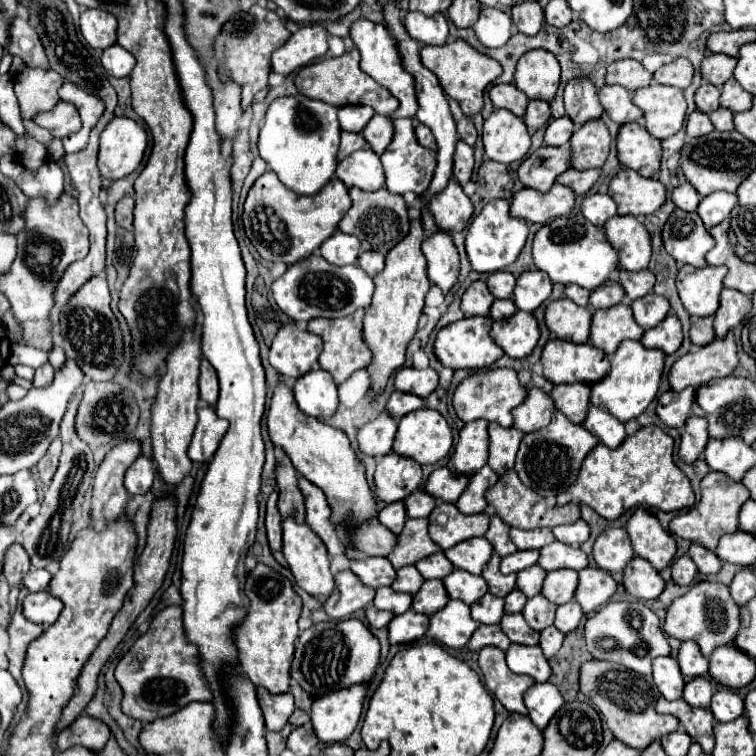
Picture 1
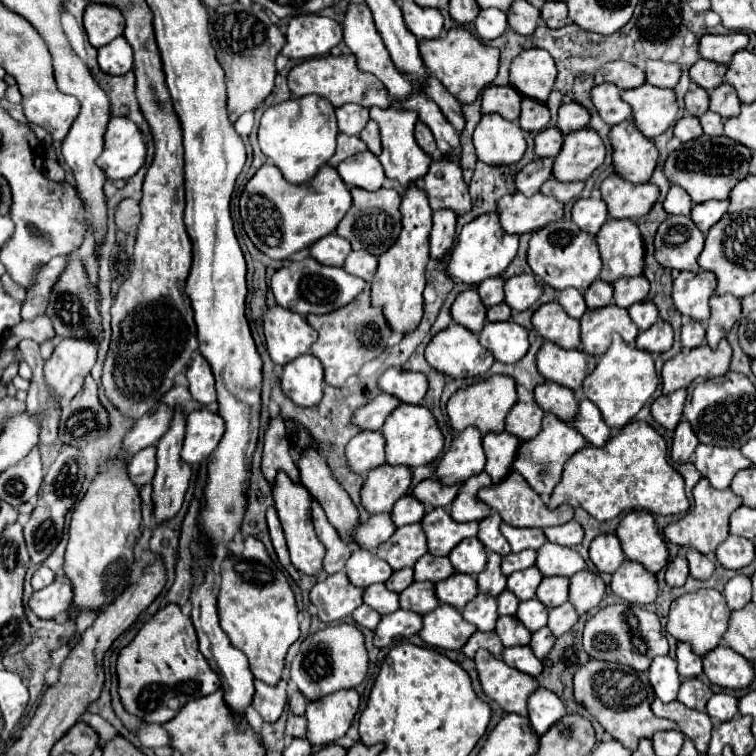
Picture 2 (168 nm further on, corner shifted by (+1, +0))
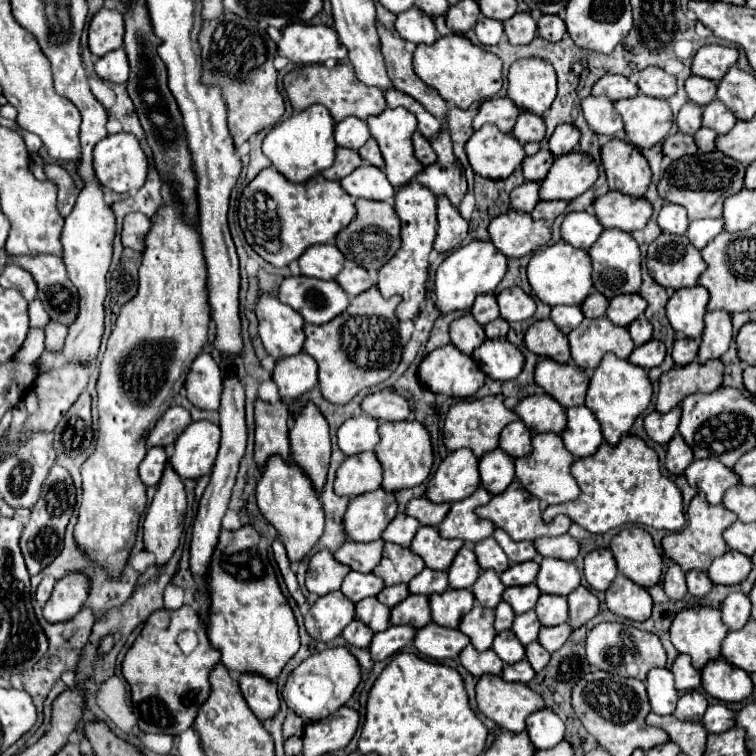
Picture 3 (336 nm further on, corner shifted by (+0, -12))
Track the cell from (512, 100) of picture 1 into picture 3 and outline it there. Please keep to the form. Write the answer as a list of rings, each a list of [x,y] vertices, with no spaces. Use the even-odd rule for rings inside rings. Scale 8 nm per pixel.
[[[492,98],[482,102],[476,118],[474,118],[474,130],[482,128],[484,124],[494,124],[500,128],[500,132],[510,134],[520,110],[514,106],[510,98]]]

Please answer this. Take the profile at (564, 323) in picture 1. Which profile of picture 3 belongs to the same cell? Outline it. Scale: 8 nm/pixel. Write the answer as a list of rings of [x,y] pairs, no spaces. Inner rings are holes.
[[[550,318],[534,322],[524,336],[524,344],[538,356],[552,358],[556,362],[570,362],[570,344],[564,332],[552,324]]]

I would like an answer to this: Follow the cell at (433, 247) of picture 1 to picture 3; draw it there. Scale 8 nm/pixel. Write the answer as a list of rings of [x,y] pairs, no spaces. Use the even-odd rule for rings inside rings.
[[[438,198],[438,234],[434,240],[434,250],[444,254],[452,248],[458,248],[466,238],[468,222],[460,216],[460,212],[444,198]]]

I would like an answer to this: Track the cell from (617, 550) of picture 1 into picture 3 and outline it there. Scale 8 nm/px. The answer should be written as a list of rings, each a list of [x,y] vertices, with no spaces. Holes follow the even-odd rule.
[[[610,548],[592,550],[584,558],[584,578],[588,580],[592,588],[606,590],[616,578],[616,574],[618,574],[618,568],[616,568],[616,560]]]

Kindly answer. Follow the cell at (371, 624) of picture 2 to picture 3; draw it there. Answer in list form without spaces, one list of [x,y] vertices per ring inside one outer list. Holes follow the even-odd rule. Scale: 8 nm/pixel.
[[[352,620],[352,622],[344,628],[342,636],[344,636],[350,644],[354,644],[354,646],[368,648],[368,644],[372,642],[374,632],[372,632],[370,628],[366,628],[366,624],[364,624],[364,622],[360,622],[360,620]]]

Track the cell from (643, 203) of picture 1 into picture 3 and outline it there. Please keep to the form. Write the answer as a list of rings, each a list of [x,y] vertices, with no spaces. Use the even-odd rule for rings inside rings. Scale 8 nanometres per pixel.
[[[610,190],[596,198],[596,218],[604,228],[618,228],[622,232],[636,232],[648,224],[652,204],[644,198],[632,198],[622,192]]]

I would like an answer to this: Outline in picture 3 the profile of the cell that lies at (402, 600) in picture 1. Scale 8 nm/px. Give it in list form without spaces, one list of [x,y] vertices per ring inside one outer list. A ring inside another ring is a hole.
[[[376,598],[360,600],[360,604],[356,604],[356,616],[372,632],[382,632],[384,628],[390,626],[390,608],[380,604]]]

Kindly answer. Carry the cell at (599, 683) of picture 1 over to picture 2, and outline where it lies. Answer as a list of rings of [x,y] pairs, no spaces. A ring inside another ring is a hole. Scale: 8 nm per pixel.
[[[589,660],[575,674],[575,700],[603,726],[603,730],[621,742],[627,750],[635,750],[639,738],[651,738],[659,730],[675,730],[673,720],[657,718],[651,712],[651,700],[655,692],[647,672],[637,672],[623,664],[605,664],[601,660]]]

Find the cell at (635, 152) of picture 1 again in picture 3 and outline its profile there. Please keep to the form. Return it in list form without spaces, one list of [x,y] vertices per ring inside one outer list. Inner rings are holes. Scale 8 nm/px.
[[[612,138],[602,146],[602,164],[610,190],[620,190],[628,196],[644,196],[652,172],[642,156],[642,150],[626,140]]]

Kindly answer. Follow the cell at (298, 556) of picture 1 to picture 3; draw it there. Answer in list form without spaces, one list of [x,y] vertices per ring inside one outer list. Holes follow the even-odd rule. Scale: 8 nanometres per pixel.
[[[272,456],[256,486],[256,500],[264,518],[278,530],[290,562],[302,562],[312,552],[324,530],[322,502],[314,494],[308,476],[292,460],[286,462],[280,456]]]

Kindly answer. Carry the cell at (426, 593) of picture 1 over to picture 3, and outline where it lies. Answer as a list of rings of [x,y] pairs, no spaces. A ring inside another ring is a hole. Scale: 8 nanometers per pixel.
[[[410,594],[406,600],[392,608],[390,616],[392,624],[410,624],[414,628],[424,628],[424,624],[432,622],[428,596],[414,596]]]

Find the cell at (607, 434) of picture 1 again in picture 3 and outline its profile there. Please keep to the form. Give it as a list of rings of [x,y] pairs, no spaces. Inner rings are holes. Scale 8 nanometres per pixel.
[[[576,406],[576,408],[568,408],[568,426],[562,432],[562,440],[564,446],[576,456],[592,456],[592,452],[596,452],[596,448],[602,444],[604,436],[602,436],[602,428],[600,422],[596,420],[596,416],[592,414],[592,410],[588,410],[586,406]]]

